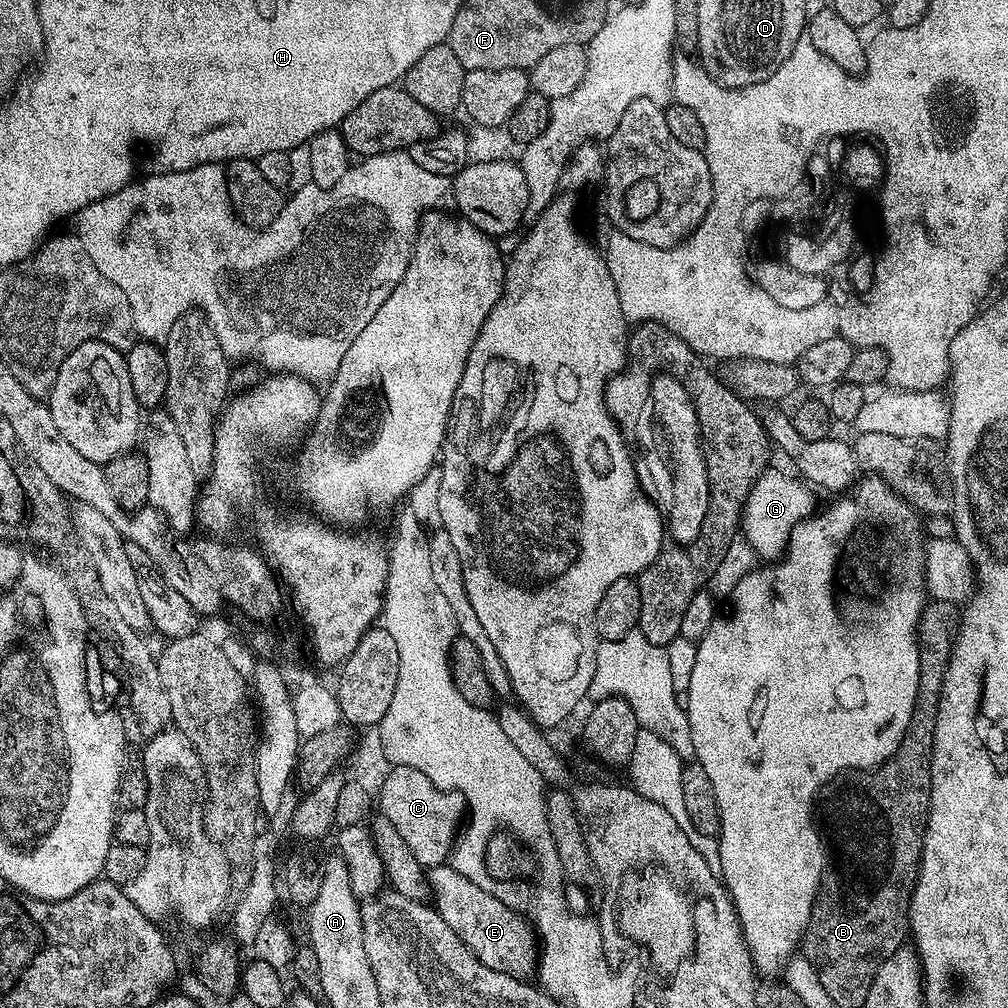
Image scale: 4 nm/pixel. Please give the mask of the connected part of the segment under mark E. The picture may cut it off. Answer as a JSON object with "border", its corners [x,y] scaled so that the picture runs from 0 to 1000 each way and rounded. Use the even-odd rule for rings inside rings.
{"border":[[[447,856],[432,857],[423,866],[428,881],[427,893],[438,915],[458,931],[474,951],[504,968],[524,970],[527,964],[529,967],[534,956],[534,933],[530,925],[528,930],[527,923],[523,921],[525,918],[515,904],[504,901],[488,887],[482,887],[478,879],[470,879],[470,875],[454,867]]]}

